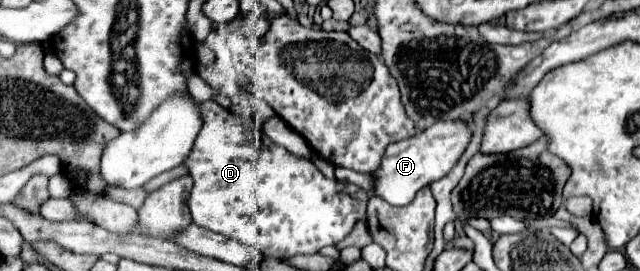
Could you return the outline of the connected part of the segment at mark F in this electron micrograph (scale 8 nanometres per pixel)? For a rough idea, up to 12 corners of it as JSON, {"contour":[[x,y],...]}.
{"contour":[[438,121],[386,147],[372,195],[396,207],[448,175],[462,121]]}

